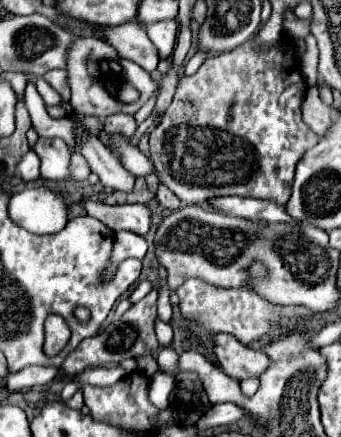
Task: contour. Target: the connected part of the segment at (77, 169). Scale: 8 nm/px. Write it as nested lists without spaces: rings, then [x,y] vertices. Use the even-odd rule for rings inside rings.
[[[68,145],[68,149],[72,153],[72,163],[70,163],[70,175],[72,175],[72,179],[74,181],[86,181],[86,177],[90,175],[90,167],[86,165],[86,161],[80,155],[76,155],[74,147]]]

